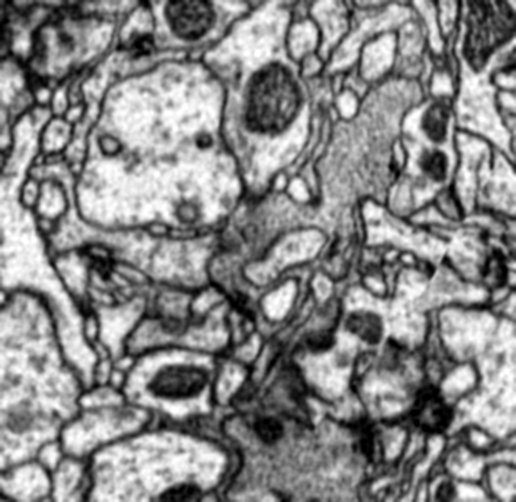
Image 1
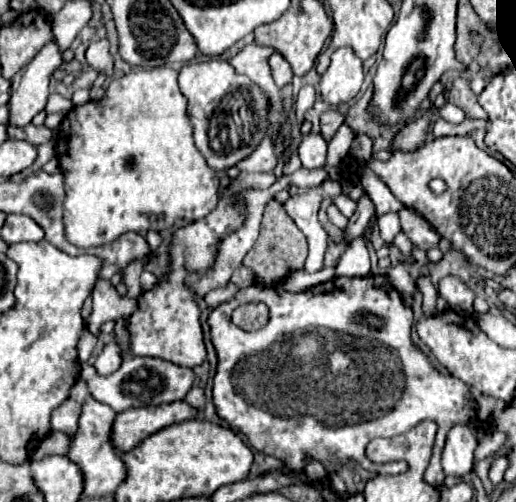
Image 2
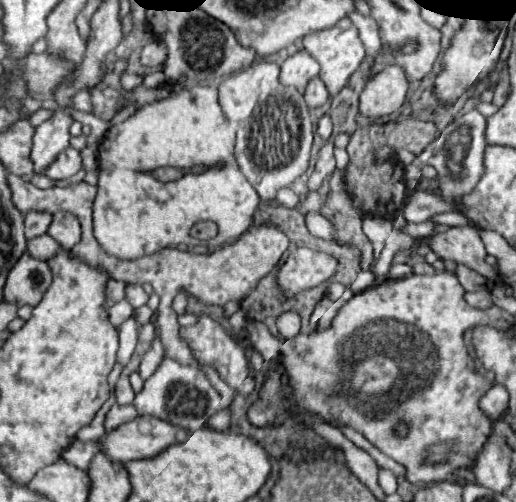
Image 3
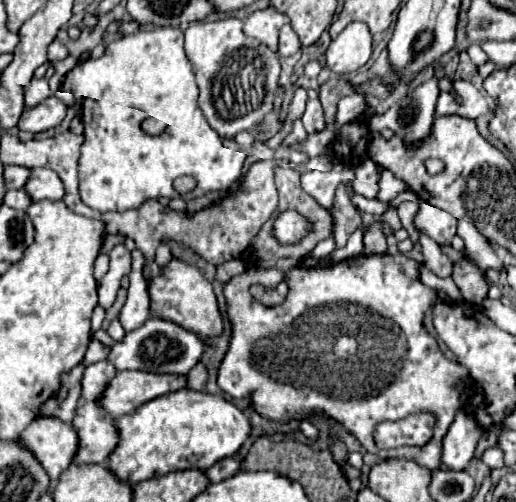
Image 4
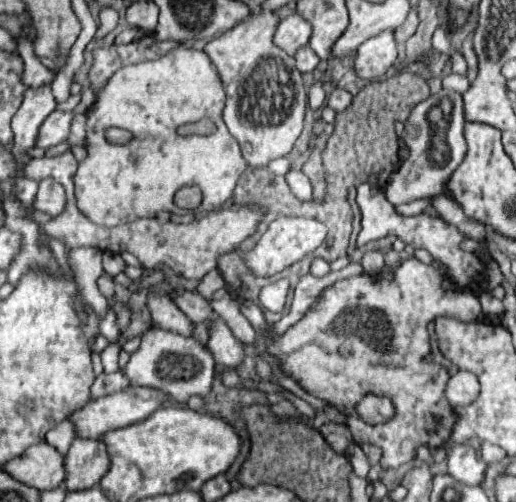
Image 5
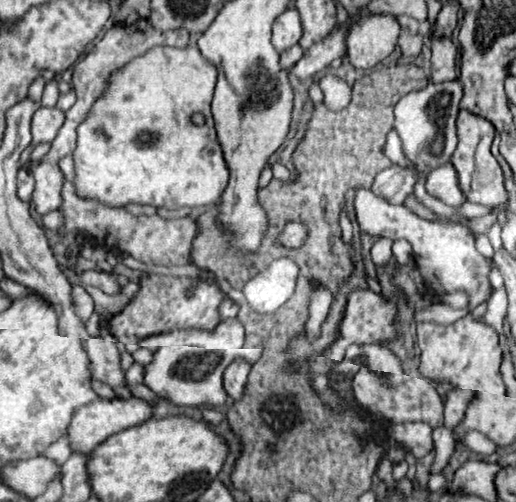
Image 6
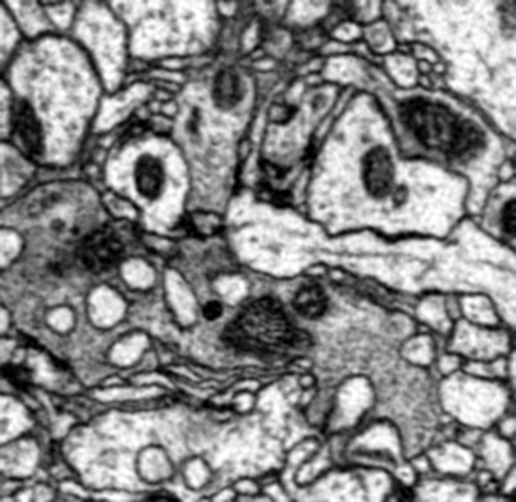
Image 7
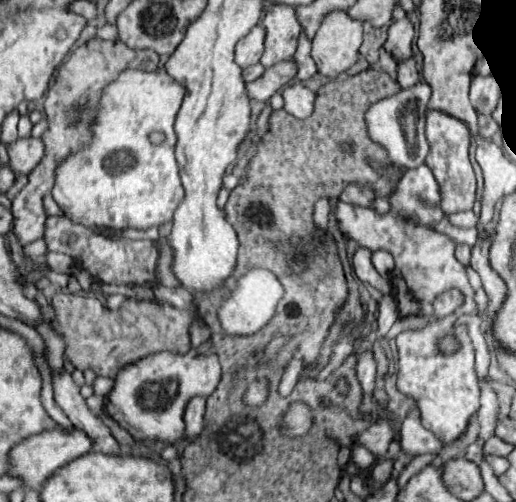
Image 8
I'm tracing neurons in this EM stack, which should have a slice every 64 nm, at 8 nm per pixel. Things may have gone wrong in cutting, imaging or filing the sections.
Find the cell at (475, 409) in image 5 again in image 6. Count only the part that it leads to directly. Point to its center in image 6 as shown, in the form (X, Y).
(469, 353)

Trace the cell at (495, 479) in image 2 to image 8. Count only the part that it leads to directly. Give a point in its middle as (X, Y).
(416, 441)

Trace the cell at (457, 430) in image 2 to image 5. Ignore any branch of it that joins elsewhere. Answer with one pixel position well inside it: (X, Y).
(465, 465)

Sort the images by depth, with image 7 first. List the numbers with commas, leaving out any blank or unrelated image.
7, 8, 6, 1, 5, 3, 4, 2

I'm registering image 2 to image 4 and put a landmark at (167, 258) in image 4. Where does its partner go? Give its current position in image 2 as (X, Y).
(150, 292)

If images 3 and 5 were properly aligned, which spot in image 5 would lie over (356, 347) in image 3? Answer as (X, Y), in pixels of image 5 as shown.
(327, 333)

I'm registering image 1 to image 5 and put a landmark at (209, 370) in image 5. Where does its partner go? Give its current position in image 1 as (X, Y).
(209, 385)

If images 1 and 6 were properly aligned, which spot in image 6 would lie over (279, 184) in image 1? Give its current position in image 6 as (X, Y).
(267, 170)

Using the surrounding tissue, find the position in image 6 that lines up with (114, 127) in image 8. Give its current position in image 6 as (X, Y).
(145, 103)

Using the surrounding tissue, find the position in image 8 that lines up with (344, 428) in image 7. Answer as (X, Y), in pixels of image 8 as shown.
(389, 156)

